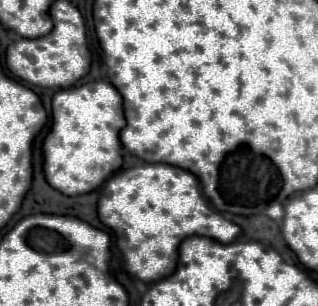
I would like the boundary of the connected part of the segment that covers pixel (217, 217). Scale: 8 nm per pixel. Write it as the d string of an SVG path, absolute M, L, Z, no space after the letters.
M144 163L110 177L98 201L98 217L114 231L128 273L142 281L160 281L174 273L178 245L186 237L204 235L232 243L242 231L206 201L194 173L166 163Z

